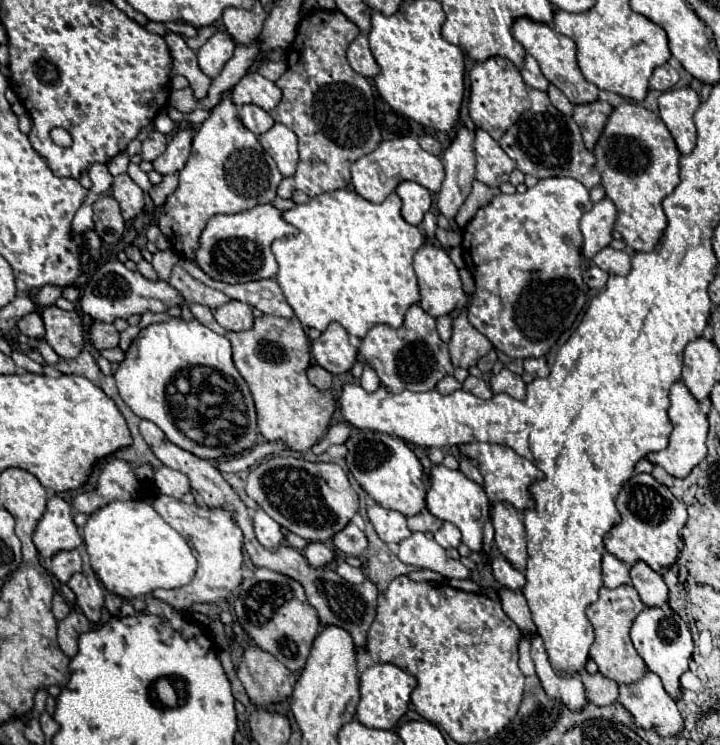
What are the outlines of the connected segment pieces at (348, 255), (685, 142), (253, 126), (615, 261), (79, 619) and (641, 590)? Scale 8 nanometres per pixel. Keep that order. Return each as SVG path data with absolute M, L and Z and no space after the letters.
M336 189L282 211L284 221L294 225L298 235L272 243L272 253L278 261L276 283L302 325L306 323L308 327L324 331L330 321L338 321L350 335L360 339L378 323L390 327L402 325L408 307L420 301L412 257L422 247L424 235L418 227L402 219L400 205L402 201L396 193L390 193L382 203L374 205L352 189Z
M692 87L664 91L658 99L660 117L672 133L678 151L688 155L696 145L696 127L692 121L694 111L700 107L700 97Z
M242 105L242 107L238 107L238 113L240 113L242 123L254 135L262 135L274 125L274 119L262 107L256 107L256 105Z
M604 247L592 257L592 263L604 269L610 275L628 275L630 273L630 255L626 251L616 251L612 247Z
M72 611L66 619L58 623L58 645L68 655L74 657L78 653L78 637L80 633L86 633L90 627L90 621L80 615L78 611Z
M636 561L630 569L630 579L640 599L648 607L660 607L668 601L668 587L660 573L650 569L644 561Z

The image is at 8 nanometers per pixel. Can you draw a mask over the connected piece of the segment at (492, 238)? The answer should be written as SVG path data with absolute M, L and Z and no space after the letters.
M550 177L540 179L526 193L498 193L486 207L480 207L462 229L462 255L476 281L476 291L468 307L468 321L508 357L544 357L582 311L586 293L582 281L584 241L580 219L588 209L592 209L590 193L580 181L572 177Z

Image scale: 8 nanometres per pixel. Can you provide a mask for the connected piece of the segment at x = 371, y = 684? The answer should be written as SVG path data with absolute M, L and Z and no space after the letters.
M372 665L360 677L360 703L356 711L356 719L370 729L392 729L398 719L406 713L410 703L410 693L416 687L416 679L402 671L396 665Z

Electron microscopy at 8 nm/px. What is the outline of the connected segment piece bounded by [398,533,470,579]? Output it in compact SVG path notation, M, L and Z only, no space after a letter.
M412 533L400 541L398 559L418 569L432 569L448 579L466 579L470 571L456 559L450 559L444 549L426 533Z

